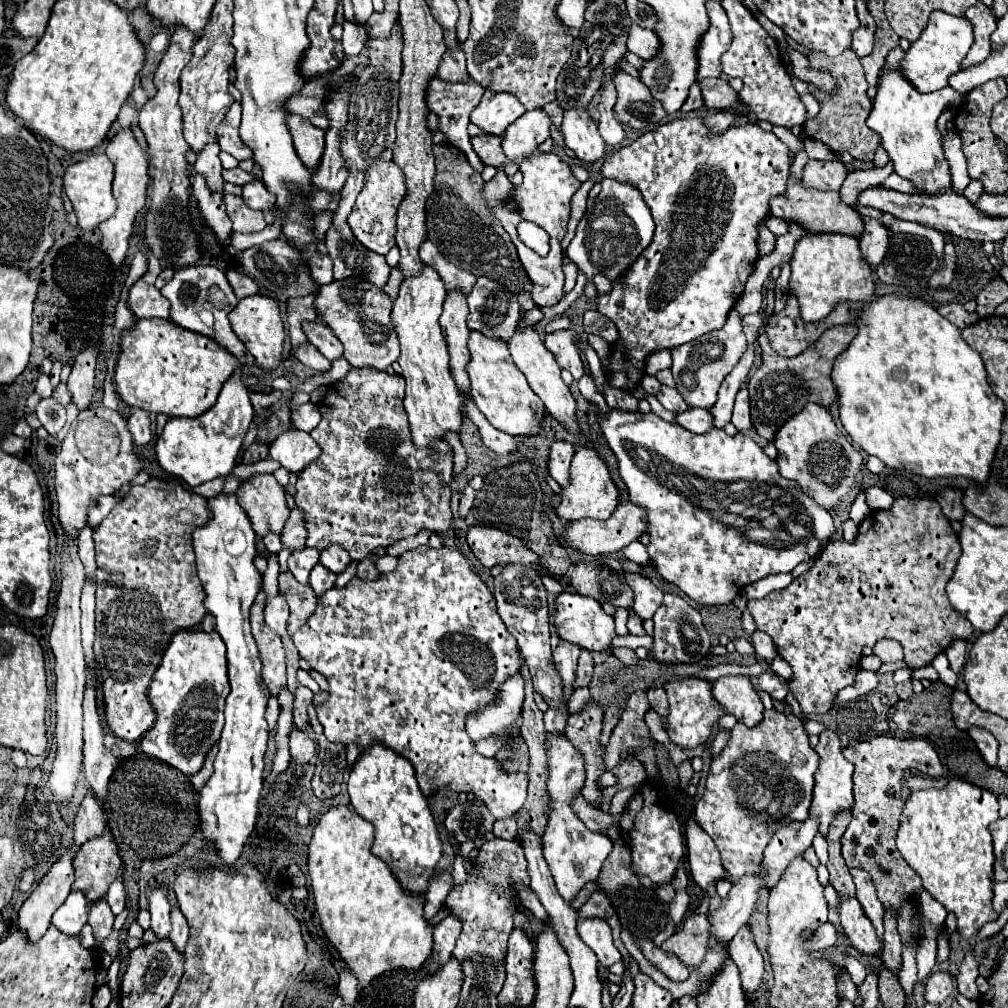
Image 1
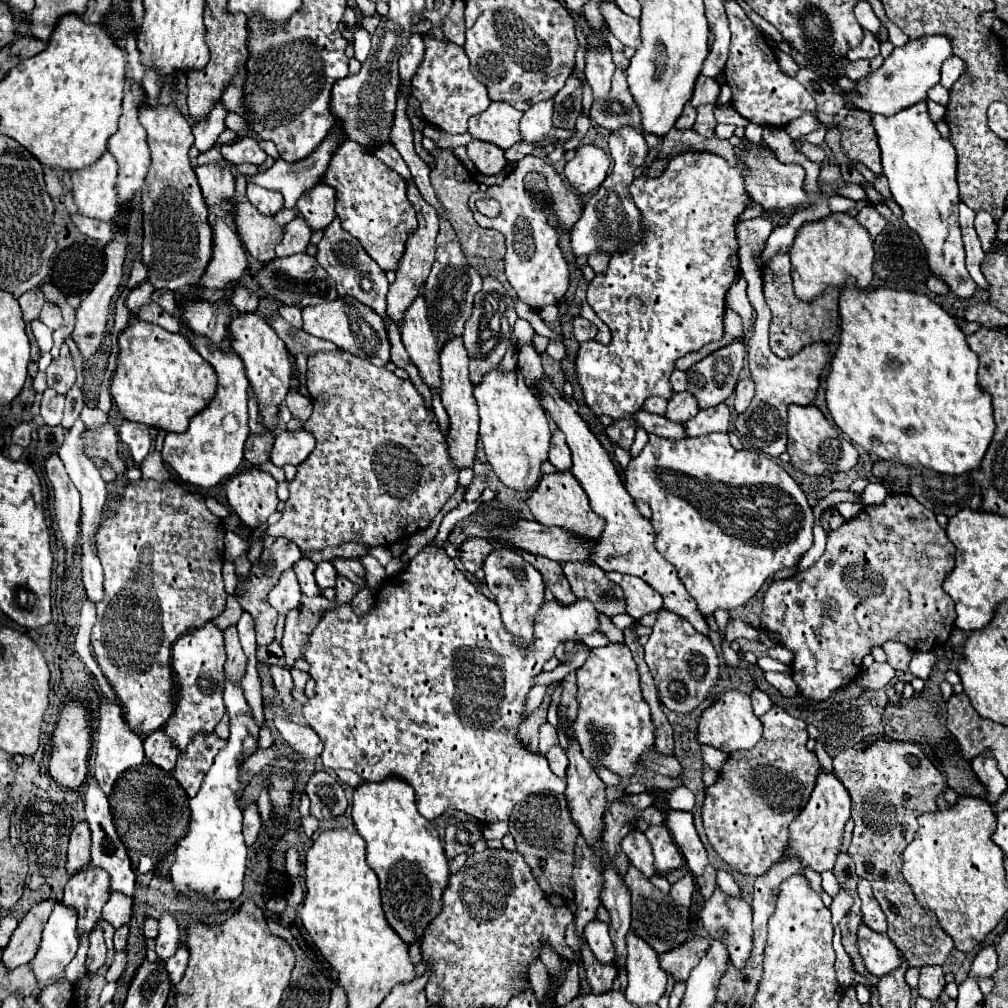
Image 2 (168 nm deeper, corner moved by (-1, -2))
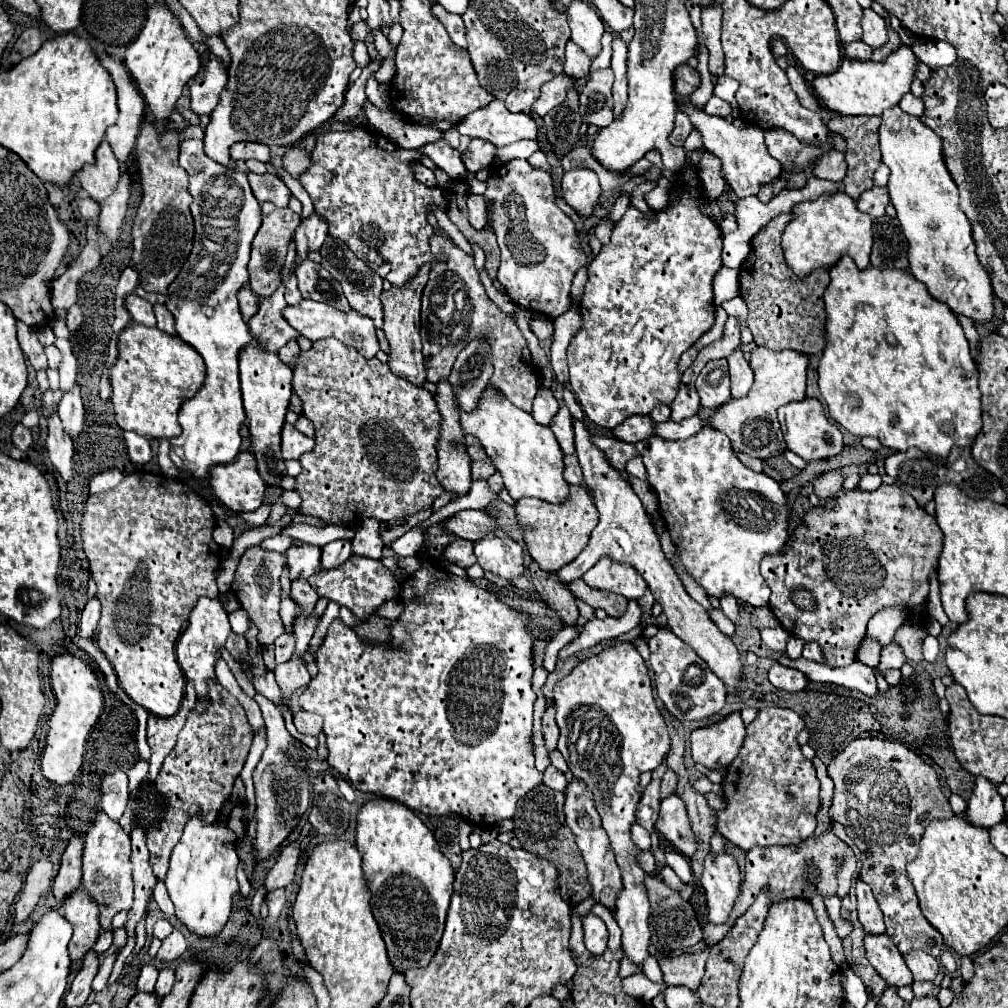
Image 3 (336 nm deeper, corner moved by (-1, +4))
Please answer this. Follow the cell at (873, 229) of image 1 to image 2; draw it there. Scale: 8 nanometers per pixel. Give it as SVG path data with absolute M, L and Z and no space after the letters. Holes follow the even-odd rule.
M872 206L862 208L862 210L858 212L856 220L870 232L872 238L876 238L876 236L882 232L882 228L886 226L886 220L882 218L882 214L880 214L876 208L872 208Z

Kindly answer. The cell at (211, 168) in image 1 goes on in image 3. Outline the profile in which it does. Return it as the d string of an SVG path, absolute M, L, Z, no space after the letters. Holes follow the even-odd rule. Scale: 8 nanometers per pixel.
M210 52L210 60L206 62L204 72L196 76L190 84L190 100L192 100L192 112L198 116L210 116L214 108L220 102L220 94L226 88L228 74L220 66L218 58Z

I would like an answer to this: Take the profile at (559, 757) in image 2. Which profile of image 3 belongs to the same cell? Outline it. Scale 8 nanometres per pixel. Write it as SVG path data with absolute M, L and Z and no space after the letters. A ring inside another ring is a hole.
M550 764L544 770L544 784L550 786L552 790L556 790L556 792L564 792L564 788L566 788L566 776L564 776L564 772L560 772L558 768L554 768Z

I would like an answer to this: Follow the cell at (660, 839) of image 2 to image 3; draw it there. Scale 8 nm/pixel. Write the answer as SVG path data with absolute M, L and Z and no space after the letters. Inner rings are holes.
M664 848L664 856L666 856L668 866L682 878L682 882L690 884L692 882L692 868L690 868L688 858L684 854L676 852L674 848Z

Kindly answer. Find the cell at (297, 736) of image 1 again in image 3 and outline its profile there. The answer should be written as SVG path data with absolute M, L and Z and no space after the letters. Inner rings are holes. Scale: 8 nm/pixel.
M296 712L294 726L298 728L298 732L306 736L318 736L322 732L322 716L310 712Z

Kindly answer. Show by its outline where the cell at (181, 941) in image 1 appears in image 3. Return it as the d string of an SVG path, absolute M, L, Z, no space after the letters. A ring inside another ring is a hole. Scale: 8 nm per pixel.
M166 966L166 968L162 968L162 970L160 970L158 982L156 982L156 994L158 994L158 998L166 996L166 994L172 990L174 978L176 978L176 976L174 976L174 970L172 970L170 966Z

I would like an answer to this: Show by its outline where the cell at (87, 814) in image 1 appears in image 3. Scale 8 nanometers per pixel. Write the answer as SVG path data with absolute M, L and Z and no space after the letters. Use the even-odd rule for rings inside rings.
M74 834L66 846L66 852L62 854L62 866L54 880L54 896L58 900L64 900L74 888L80 886L82 880L82 848L84 848L84 836Z

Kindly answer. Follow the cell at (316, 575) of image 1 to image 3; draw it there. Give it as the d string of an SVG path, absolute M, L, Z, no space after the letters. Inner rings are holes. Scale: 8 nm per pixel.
M334 540L322 548L322 570L332 570L340 568L348 558L352 556L352 546L350 540Z

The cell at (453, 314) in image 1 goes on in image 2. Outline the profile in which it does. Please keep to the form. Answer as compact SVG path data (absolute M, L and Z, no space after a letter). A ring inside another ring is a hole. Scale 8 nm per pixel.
M454 338L444 344L440 352L440 366L442 366L442 406L450 418L448 422L448 434L446 434L446 444L450 446L450 458L452 466L462 470L462 468L472 468L474 462L474 452L476 452L476 442L478 442L478 406L472 394L472 384L468 380L468 354L464 348L462 338Z

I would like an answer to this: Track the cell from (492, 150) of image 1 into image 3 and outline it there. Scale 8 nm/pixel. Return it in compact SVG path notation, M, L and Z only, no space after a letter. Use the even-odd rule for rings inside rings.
M472 138L470 146L462 154L462 160L468 172L478 172L488 168L494 158L496 158L496 146L482 138Z

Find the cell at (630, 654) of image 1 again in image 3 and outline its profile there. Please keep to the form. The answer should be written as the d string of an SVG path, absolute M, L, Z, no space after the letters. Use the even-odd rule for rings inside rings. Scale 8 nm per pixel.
M666 770L664 774L664 780L662 780L662 790L660 790L660 796L666 798L670 794L670 790L676 788L676 782L678 782L678 776L674 770Z

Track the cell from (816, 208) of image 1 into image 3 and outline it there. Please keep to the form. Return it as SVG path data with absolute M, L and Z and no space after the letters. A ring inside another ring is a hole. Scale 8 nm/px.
M678 100L678 102L688 112L694 128L700 130L702 142L704 142L706 150L714 152L716 156L722 158L722 168L724 168L726 180L732 186L734 196L738 196L738 198L756 196L758 194L758 186L768 184L768 182L772 182L774 178L780 176L782 166L780 166L780 162L776 158L772 158L768 154L768 148L766 148L766 142L764 142L764 130L762 128L748 126L744 130L738 130L736 126L732 126L730 122L726 122L726 118L722 118L722 116L708 116L706 112L690 106L690 100Z

